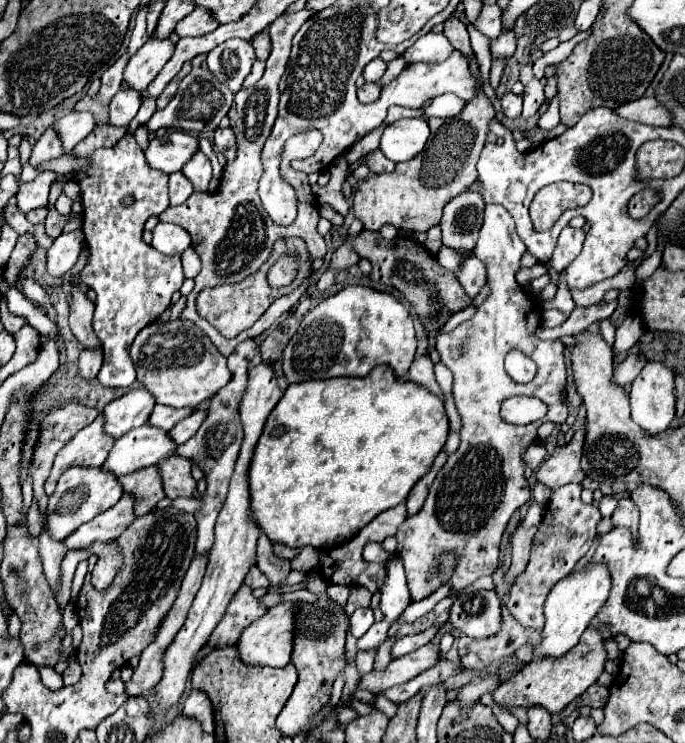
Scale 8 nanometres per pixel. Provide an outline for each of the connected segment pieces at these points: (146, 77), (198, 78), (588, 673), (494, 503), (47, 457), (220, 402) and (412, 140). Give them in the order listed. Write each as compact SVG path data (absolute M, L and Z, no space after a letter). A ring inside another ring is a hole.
M149 40L131 58L123 72L123 82L133 90L145 90L173 56L171 40Z
M193 68L179 86L179 92L175 94L175 98L165 106L165 110L159 110L151 116L151 120L147 122L149 132L157 132L159 128L169 128L175 130L181 126L181 130L187 132L207 132L207 130L215 130L221 122L221 118L229 112L229 108L233 106L233 98L235 94L229 92L227 84L221 84L217 80L217 76L213 76L213 72L209 72L209 68Z
M587 628L577 644L577 648L573 648L573 652L567 652L561 660L537 660L531 662L523 668L523 672L519 672L515 678L511 678L509 682L501 684L495 692L493 692L493 700L495 704L509 708L509 706L521 706L521 708L529 708L529 706L541 706L551 714L561 712L567 704L571 704L575 698L579 698L603 672L607 660L607 652L603 648L603 638L595 628Z
M487 204L473 254L485 264L491 292L477 306L471 320L459 324L449 334L437 336L441 362L453 372L453 398L461 416L461 444L437 472L423 508L407 516L395 536L397 554L405 562L405 574L415 602L427 598L441 586L435 562L443 552L457 552L459 556L459 564L447 582L455 588L453 594L497 570L503 530L511 514L531 498L531 488L523 476L525 464L521 454L537 438L537 428L543 422L565 422L567 418L567 404L563 402L567 388L565 344L561 340L545 342L533 336L539 326L541 308L515 280L525 250L523 240L517 236L513 216L499 204ZM509 350L521 350L535 360L537 376L531 382L515 384L507 376L503 362ZM521 394L535 396L547 404L543 420L525 426L513 426L501 420L501 402Z
M63 402L61 408L53 408L47 418L41 422L41 436L39 436L39 444L37 444L37 450L35 450L35 456L33 456L33 462L31 462L31 468L29 468L29 474L33 476L33 492L35 492L35 498L39 500L39 506L41 506L41 514L45 514L45 508L47 508L47 500L49 496L43 492L43 484L51 472L51 466L53 466L53 460L57 456L57 452L85 426L89 426L95 418L97 418L99 410L95 408L87 408L83 404L77 404L77 402Z
M245 340L241 342L233 354L227 358L227 368L231 370L233 378L231 382L221 388L213 398L211 404L207 408L207 418L203 420L201 428L197 430L195 436L191 436L185 444L177 446L177 454L185 456L185 458L195 458L195 462L203 468L205 472L205 480L207 480L207 492L201 498L179 497L171 504L177 510L189 512L195 516L197 520L197 554L207 554L213 546L213 526L217 520L217 514L227 498L227 488L229 488L229 480L233 476L233 468L241 450L241 442L243 442L243 424L239 418L239 404L241 404L241 396L247 388L247 372L249 372L249 362L255 358L255 354L259 352L259 342L257 340Z
M401 118L389 124L379 140L379 150L393 162L405 162L417 156L429 138L425 118Z

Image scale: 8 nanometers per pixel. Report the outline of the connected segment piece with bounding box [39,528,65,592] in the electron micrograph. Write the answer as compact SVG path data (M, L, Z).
M43 528L41 536L39 536L39 552L43 558L43 570L45 570L47 582L55 592L55 588L59 584L59 568L61 568L61 560L65 556L65 546L63 546L63 542L51 540Z

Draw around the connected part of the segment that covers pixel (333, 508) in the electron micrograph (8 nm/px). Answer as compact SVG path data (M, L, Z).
M375 366L363 378L331 378L331 380L311 380L311 382L293 384L285 390L283 398L277 402L277 408L273 408L273 412L269 414L263 434L253 450L253 458L251 458L249 474L247 474L253 520L267 534L267 538L273 544L279 542L289 548L305 548L305 546L335 548L335 546L341 546L347 540L351 540L353 536L357 536L359 530L363 526L367 526L377 514L381 514L397 504L403 504L407 500L407 494L413 488L413 484L429 472L435 456L439 454L439 450L443 448L443 444L447 440L447 432L449 432L449 420L443 410L443 402L435 394L431 394L425 386L419 386L415 382L397 382L393 370L387 366Z

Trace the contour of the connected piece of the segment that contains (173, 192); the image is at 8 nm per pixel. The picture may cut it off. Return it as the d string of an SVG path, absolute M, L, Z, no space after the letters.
M175 172L169 174L169 198L171 198L171 206L183 204L193 192L193 186L189 184L189 180L185 178L183 172Z

